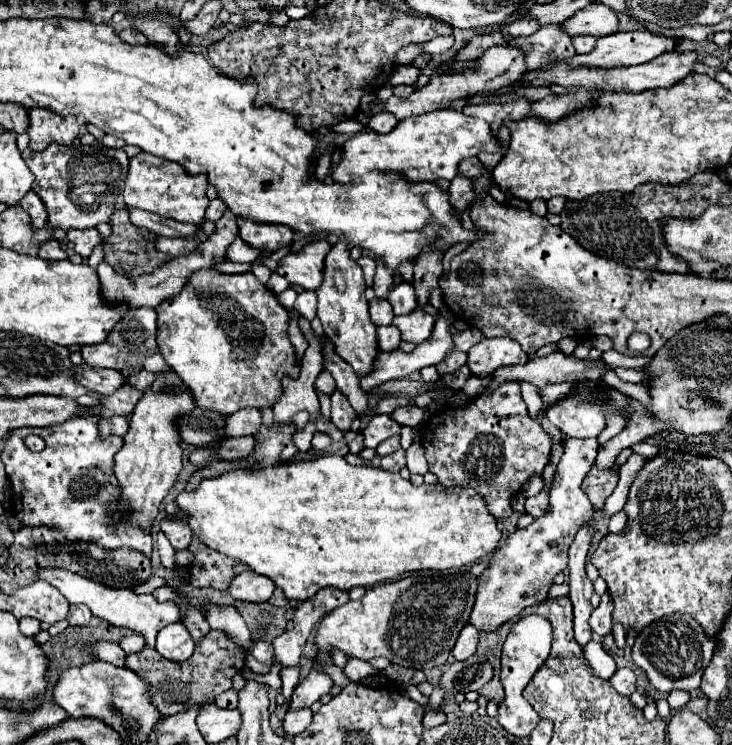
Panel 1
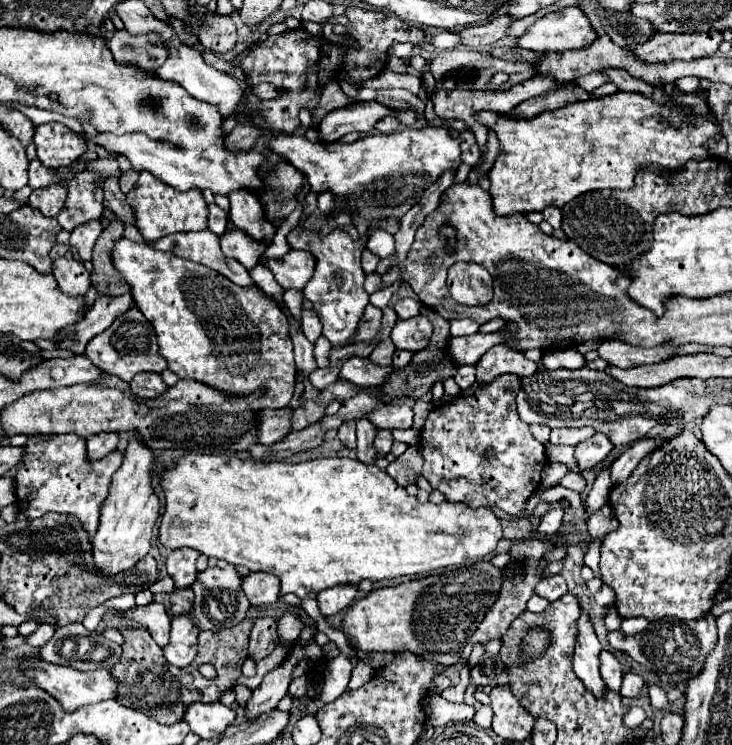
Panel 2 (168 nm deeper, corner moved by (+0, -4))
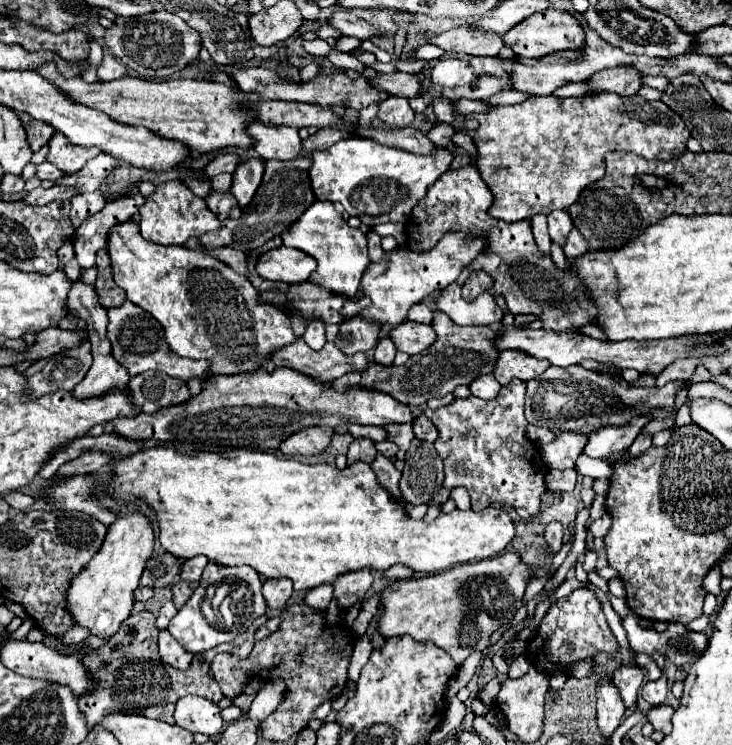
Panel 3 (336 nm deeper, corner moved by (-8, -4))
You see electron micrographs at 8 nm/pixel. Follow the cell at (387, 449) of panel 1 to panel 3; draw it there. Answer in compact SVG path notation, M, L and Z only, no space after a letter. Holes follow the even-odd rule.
M409 422L407 424L385 424L385 432L387 432L387 440L397 444L399 450L403 450L403 452L409 450L411 440L415 438L413 426Z

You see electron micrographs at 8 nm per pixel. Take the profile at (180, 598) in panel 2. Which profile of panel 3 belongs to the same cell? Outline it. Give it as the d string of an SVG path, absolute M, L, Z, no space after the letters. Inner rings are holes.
M177 580L177 582L173 584L173 588L171 588L175 606L177 606L177 608L181 608L181 606L187 602L189 594L191 594L195 588L197 588L197 582L185 582L185 580Z

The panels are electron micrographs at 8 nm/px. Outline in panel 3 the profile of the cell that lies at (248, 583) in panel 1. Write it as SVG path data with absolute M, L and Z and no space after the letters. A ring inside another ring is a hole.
M269 578L263 584L263 596L269 608L285 608L291 594L293 594L293 586L291 580L287 578L275 578L275 580Z

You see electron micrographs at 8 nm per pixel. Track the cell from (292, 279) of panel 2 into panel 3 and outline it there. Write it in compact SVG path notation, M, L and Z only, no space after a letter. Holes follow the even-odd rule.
M279 246L275 250L263 252L257 260L255 270L265 280L295 284L309 278L311 270L315 270L315 260L307 258L307 254L303 254L301 250Z

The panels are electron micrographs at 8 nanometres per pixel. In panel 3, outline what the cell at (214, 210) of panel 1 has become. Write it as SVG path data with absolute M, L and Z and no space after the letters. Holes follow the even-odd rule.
M211 190L211 192L205 196L205 202L207 202L207 206L217 214L219 220L239 218L239 214L243 212L231 192L215 192L215 190Z

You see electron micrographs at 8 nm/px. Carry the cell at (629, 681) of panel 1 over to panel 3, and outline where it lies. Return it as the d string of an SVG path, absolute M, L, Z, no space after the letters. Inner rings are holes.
M661 670L663 672L663 676L659 678L659 680L655 680L655 682L647 682L645 686L643 686L643 698L649 702L649 704L653 704L653 706L657 706L657 704L663 704L665 702L665 698L667 698L667 692L669 692L669 684L667 684L667 676L665 676L665 670Z

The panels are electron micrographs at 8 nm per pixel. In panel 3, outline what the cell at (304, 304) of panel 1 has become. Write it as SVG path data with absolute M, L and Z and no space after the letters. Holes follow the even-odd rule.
M311 322L305 328L301 340L305 340L305 344L313 350L321 350L325 346L325 326L323 326L323 322Z

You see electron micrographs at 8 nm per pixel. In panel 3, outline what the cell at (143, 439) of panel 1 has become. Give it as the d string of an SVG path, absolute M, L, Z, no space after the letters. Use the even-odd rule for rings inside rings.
M139 514L117 518L115 524L109 526L101 550L69 584L65 610L71 614L75 626L83 626L99 638L111 638L113 634L117 634L121 622L127 620L131 614L135 602L133 592L139 586L139 578L145 570L147 558L153 552L153 542L153 530L147 518Z

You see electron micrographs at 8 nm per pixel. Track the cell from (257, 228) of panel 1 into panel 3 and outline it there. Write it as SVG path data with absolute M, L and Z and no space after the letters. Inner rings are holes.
M261 158L239 162L237 170L233 172L233 186L231 186L231 192L235 194L239 206L247 206L247 202L251 202L251 196L255 194L263 178L263 170L265 170L265 164Z

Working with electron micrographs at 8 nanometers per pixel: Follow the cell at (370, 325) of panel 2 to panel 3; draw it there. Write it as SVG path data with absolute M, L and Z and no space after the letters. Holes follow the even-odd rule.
M355 318L349 322L339 324L339 334L335 338L335 346L345 352L347 356L357 352L371 350L379 340L381 326L375 326L373 322L365 322L363 318Z

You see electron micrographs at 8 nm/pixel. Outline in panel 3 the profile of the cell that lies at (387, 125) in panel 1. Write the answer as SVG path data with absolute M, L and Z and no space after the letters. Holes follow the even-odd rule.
M389 96L385 102L381 102L377 118L385 124L385 126L409 126L413 122L415 112L409 106L407 98L399 98L399 96Z

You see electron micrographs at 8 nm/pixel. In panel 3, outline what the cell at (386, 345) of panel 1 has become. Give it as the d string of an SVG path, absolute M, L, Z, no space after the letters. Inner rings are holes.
M381 338L379 344L375 346L375 362L379 364L393 364L395 358L395 344L391 342L391 338Z

